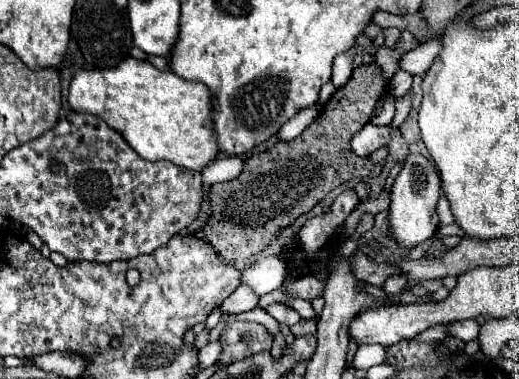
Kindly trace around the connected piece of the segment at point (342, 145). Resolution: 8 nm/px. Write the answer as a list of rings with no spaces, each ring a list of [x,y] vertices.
[[[376,63],[356,67],[350,81],[336,89],[332,99],[324,105],[324,111],[300,137],[290,143],[278,141],[272,149],[254,153],[236,179],[210,187],[208,199],[212,215],[202,231],[226,263],[244,261],[264,251],[284,227],[294,225],[300,215],[308,213],[334,187],[354,177],[374,177],[382,173],[384,163],[360,159],[352,153],[350,137],[368,123],[376,101],[384,93],[386,83]]]

